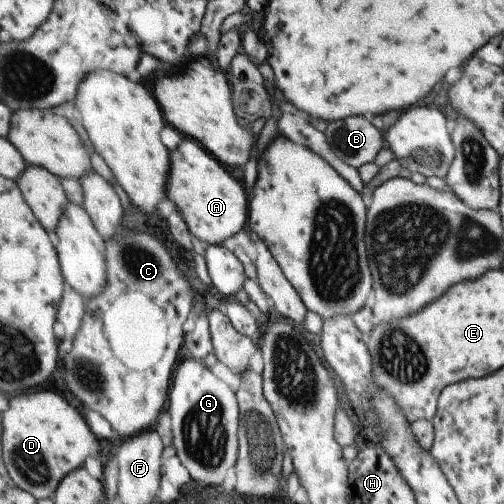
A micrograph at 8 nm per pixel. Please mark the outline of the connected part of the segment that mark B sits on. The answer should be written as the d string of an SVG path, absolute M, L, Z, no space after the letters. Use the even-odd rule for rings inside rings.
M366 117L333 120L327 123L324 135L335 157L354 169L373 162L378 151L385 148L383 133Z

